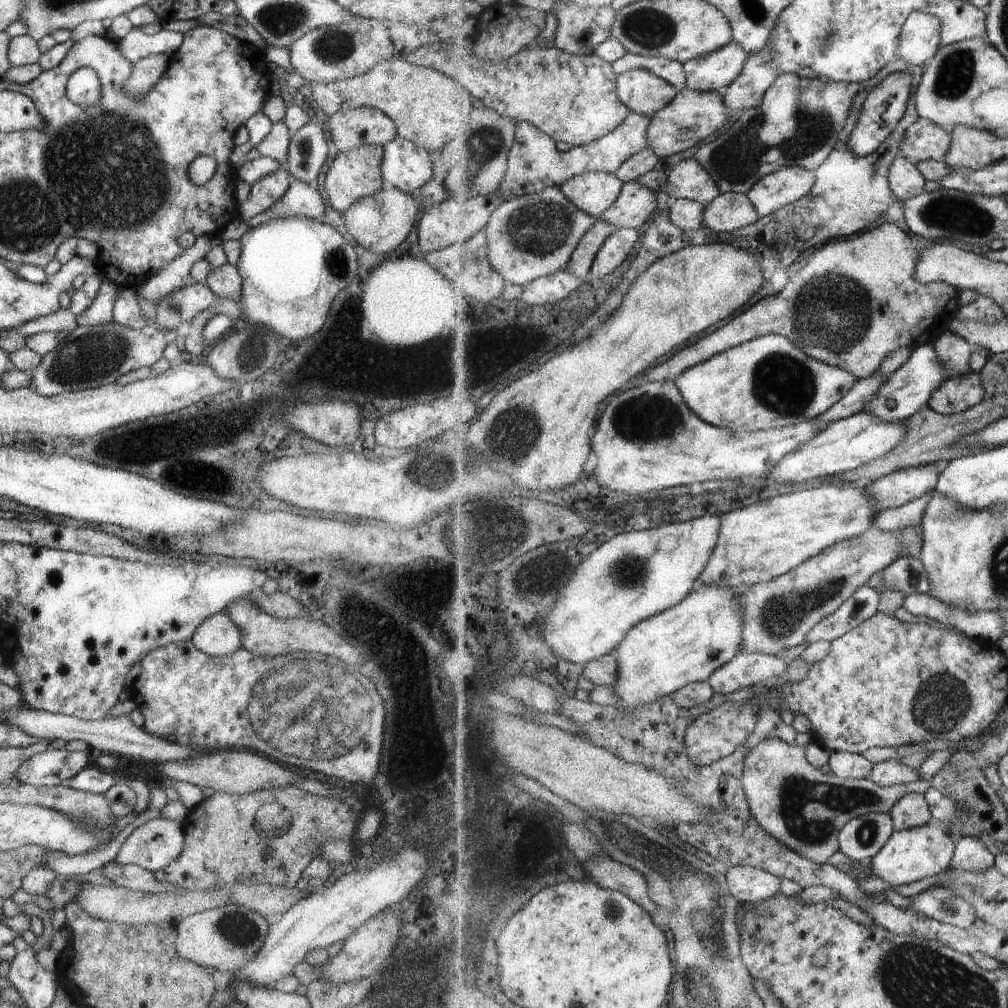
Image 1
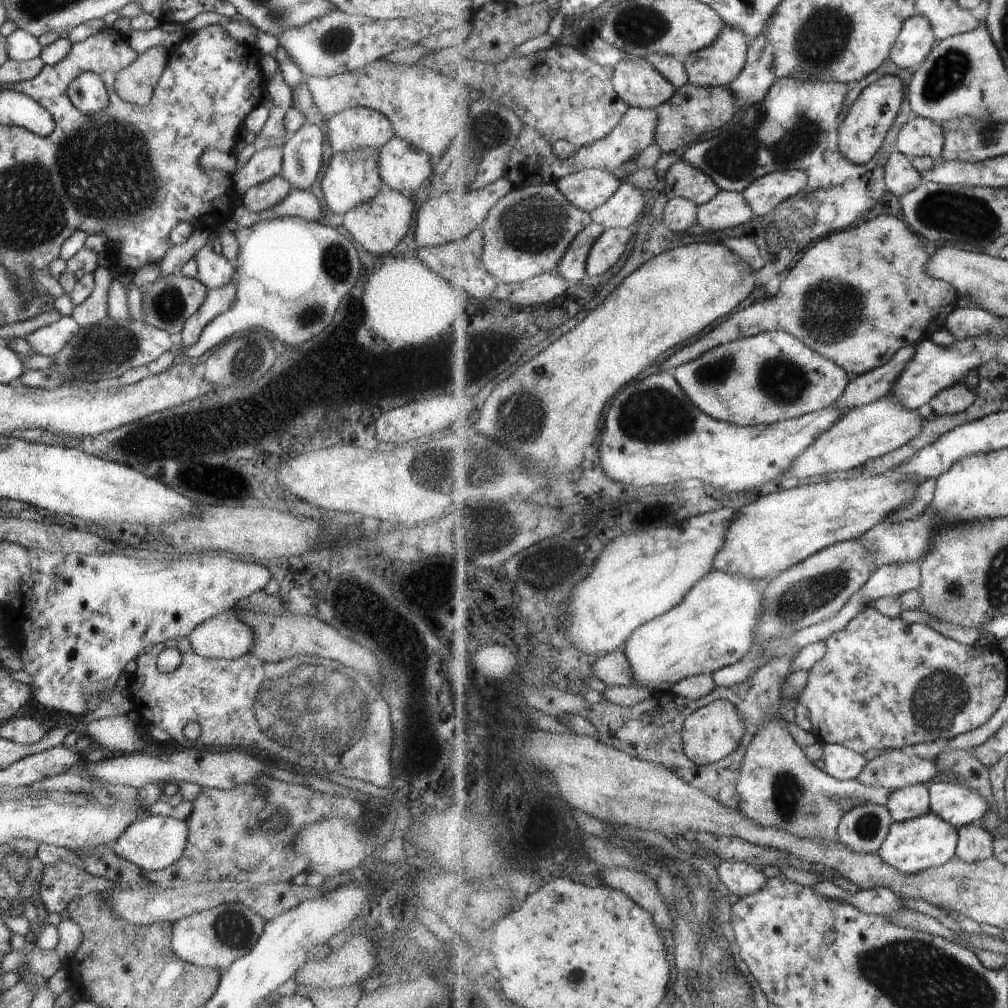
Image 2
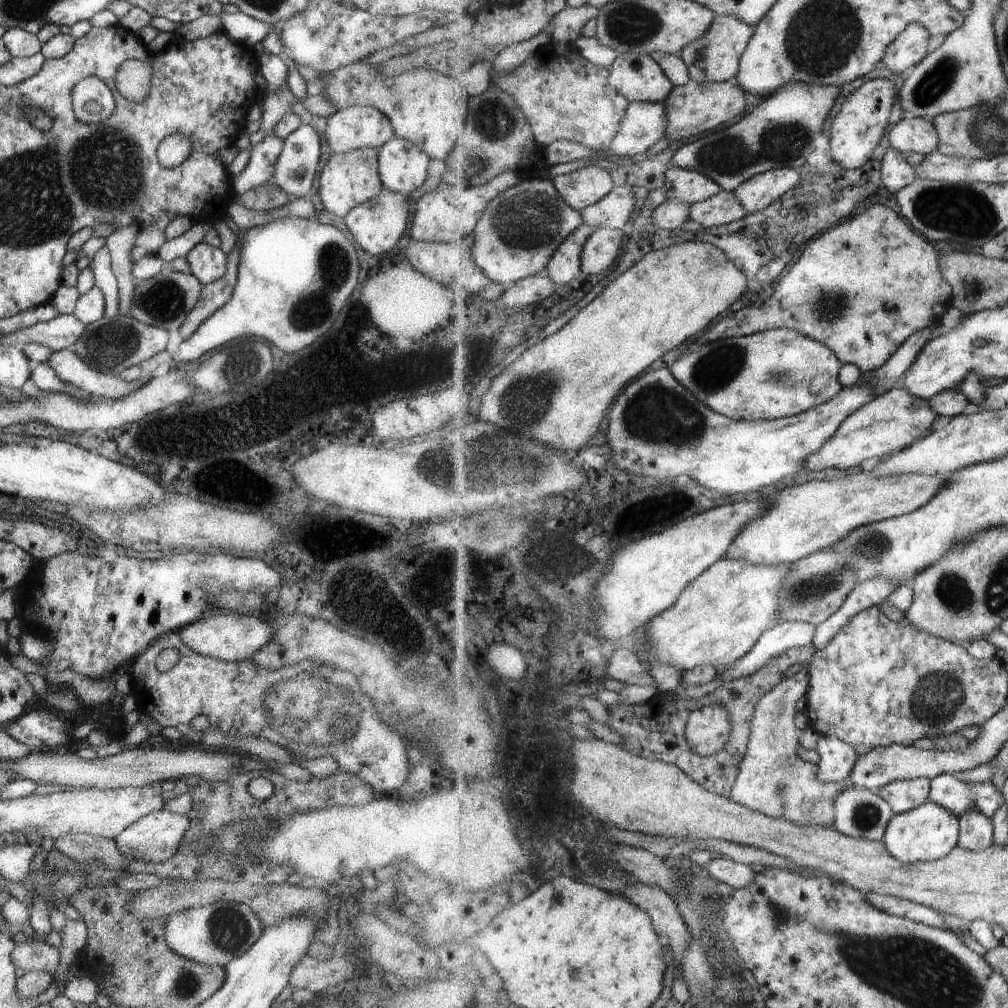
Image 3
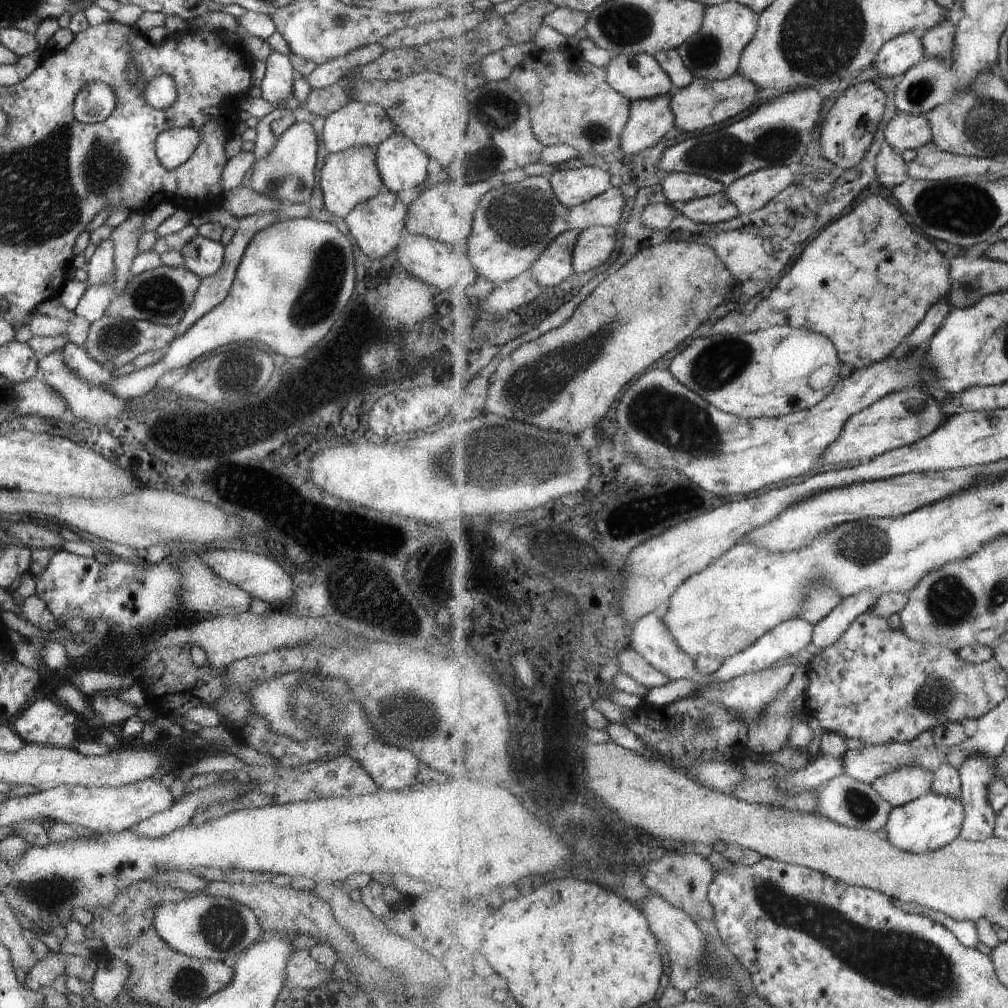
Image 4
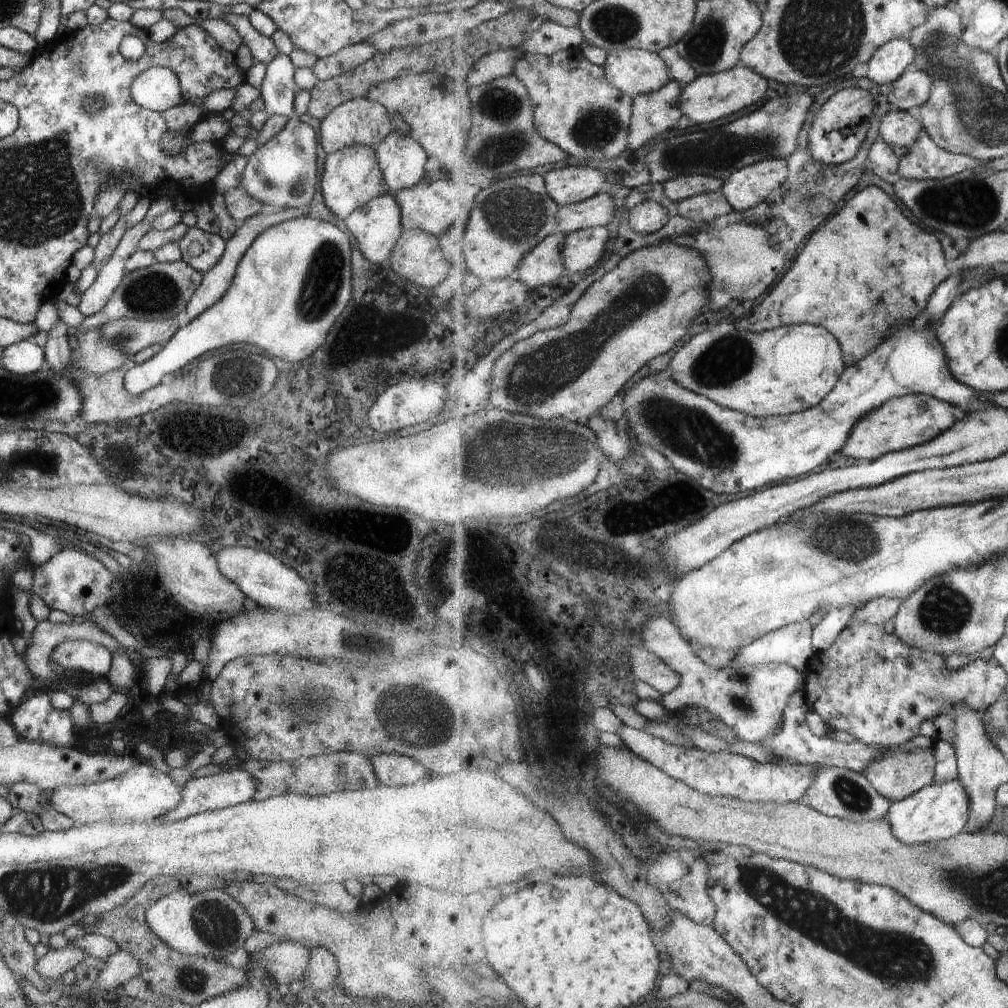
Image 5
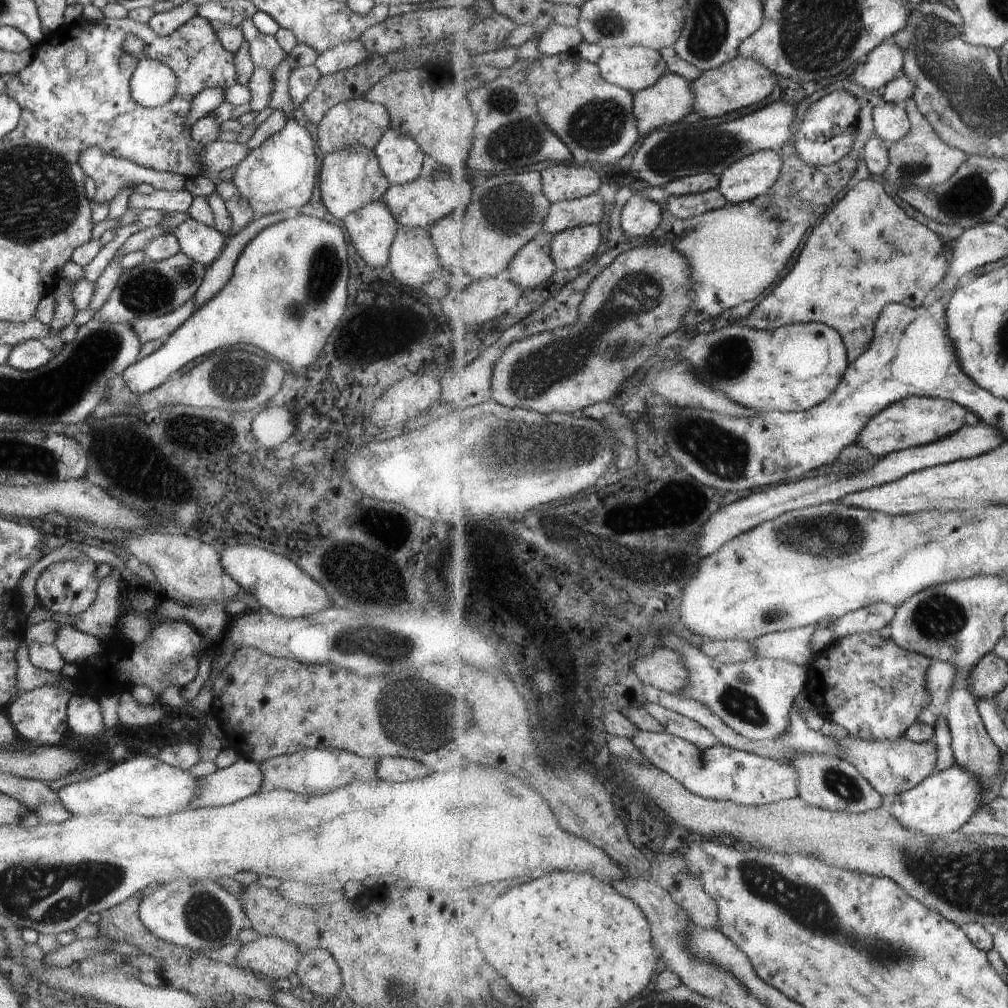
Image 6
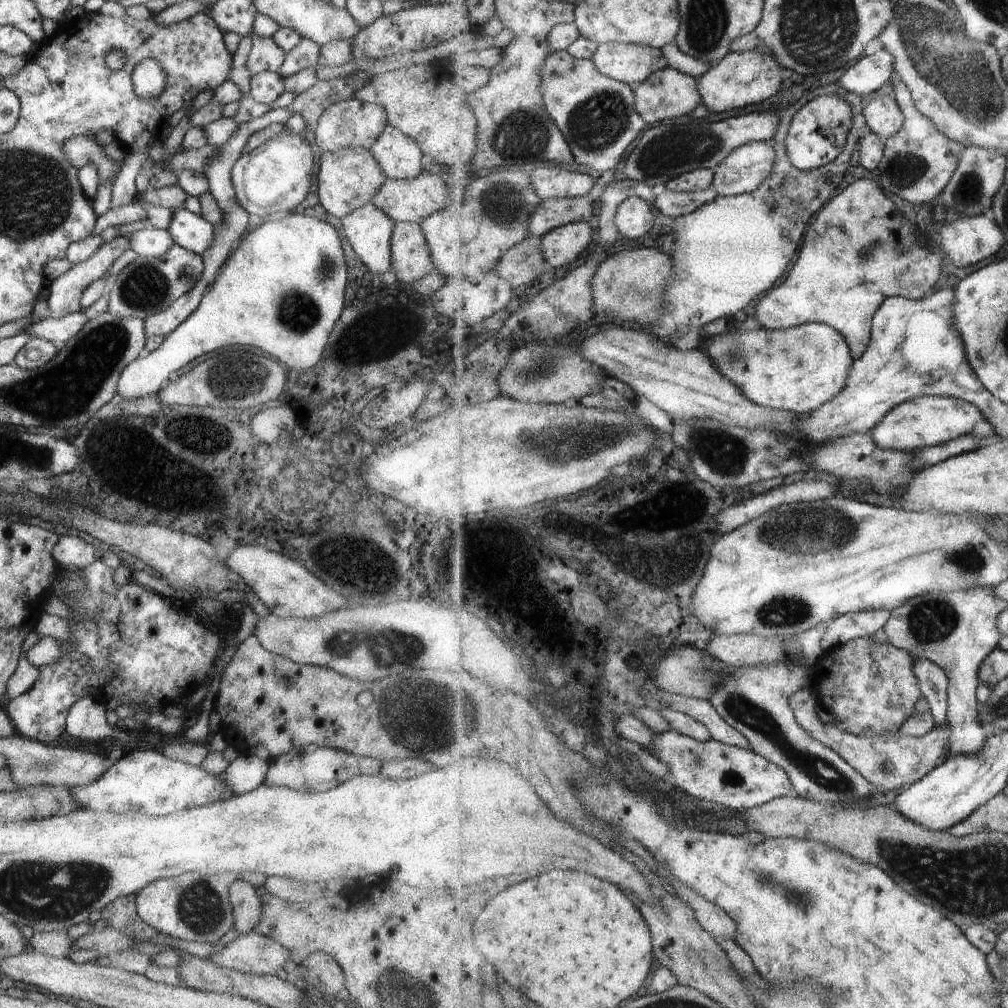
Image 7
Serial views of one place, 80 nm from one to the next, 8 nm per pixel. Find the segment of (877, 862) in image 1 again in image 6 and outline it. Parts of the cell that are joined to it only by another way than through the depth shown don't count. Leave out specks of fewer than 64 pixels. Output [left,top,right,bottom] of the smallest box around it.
[889,764,984,836]

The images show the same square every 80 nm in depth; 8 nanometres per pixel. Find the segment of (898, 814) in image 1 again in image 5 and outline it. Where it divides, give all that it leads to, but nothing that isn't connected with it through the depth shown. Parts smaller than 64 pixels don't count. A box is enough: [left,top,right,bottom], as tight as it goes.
[864,746,936,801]

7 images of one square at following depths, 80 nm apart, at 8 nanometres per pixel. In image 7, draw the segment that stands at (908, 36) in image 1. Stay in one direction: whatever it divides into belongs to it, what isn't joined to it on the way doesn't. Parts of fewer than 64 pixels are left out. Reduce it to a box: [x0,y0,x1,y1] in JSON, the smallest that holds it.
[839,47,896,98]

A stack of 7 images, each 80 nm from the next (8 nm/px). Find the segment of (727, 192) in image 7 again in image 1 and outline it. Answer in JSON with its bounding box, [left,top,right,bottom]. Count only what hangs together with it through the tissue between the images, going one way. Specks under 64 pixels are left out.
[747,167,816,217]

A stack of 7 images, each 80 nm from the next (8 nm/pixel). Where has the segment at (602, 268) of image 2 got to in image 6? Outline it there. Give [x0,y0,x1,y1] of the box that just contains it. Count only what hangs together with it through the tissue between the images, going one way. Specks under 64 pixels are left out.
[552,225,603,270]

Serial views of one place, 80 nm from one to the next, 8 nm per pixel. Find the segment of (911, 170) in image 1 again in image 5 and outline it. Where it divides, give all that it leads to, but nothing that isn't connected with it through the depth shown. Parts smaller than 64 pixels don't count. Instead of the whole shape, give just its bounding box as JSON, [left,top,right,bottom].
[869,139,901,185]

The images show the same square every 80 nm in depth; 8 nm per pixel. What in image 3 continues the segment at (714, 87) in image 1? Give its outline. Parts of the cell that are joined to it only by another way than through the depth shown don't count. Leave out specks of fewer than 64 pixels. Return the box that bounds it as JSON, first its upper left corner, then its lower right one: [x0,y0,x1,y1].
[681,15,756,83]

